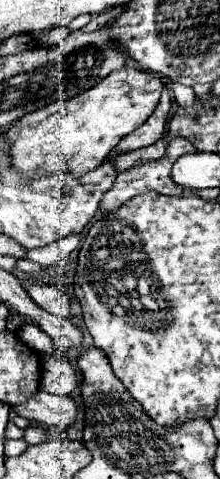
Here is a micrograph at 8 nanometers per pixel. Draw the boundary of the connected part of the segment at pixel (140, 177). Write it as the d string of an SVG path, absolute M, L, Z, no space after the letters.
M173 137L171 143L167 145L167 151L165 155L159 159L159 161L139 161L137 165L133 165L131 169L125 169L121 173L117 173L117 181L115 185L103 195L103 201L99 203L99 211L101 215L105 213L113 213L115 209L119 209L121 205L125 205L131 197L135 195L141 195L145 191L157 191L157 193L163 193L163 195L171 195L171 197L183 197L185 195L185 189L181 185L175 185L171 181L171 165L185 153L195 153L195 145L191 145L191 141L187 141L185 137Z

